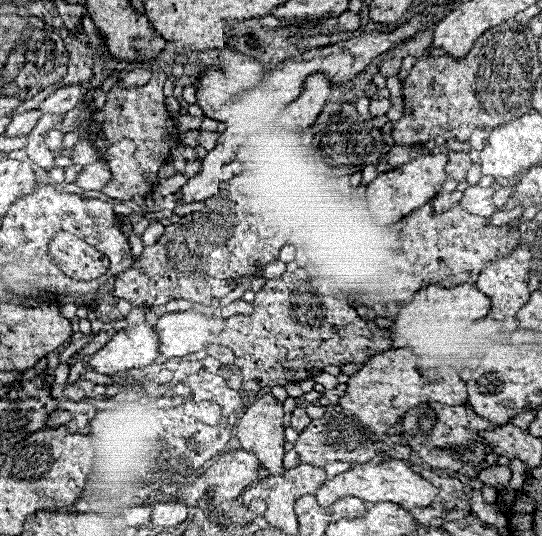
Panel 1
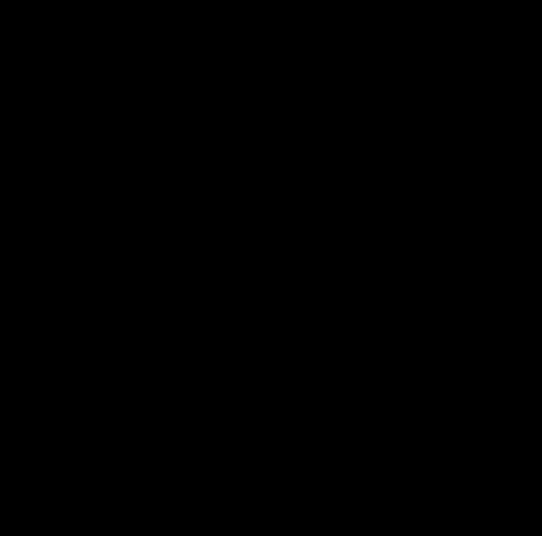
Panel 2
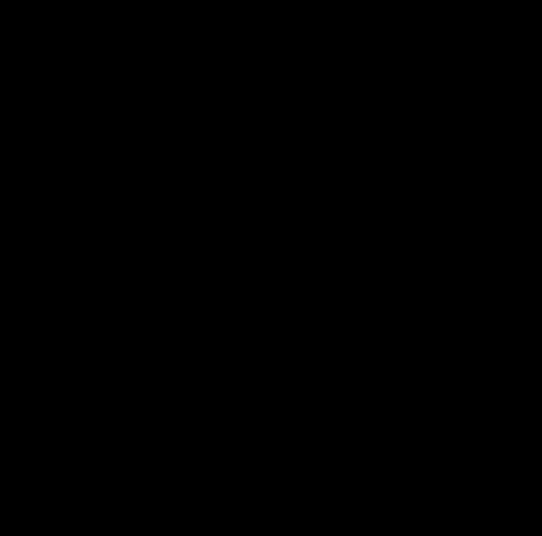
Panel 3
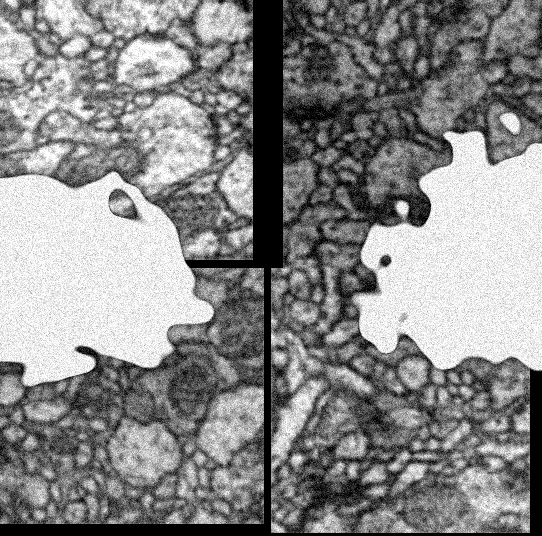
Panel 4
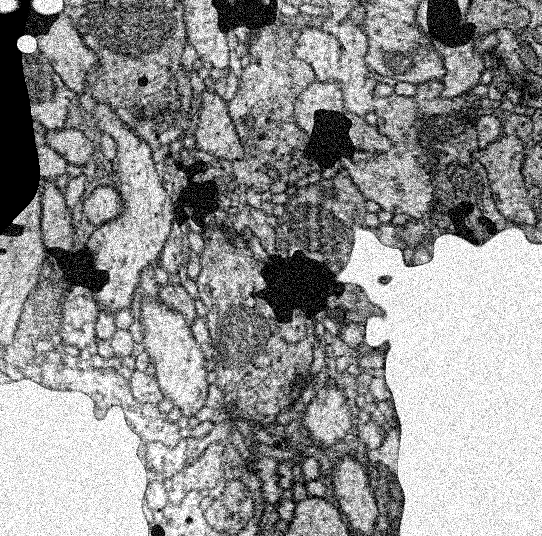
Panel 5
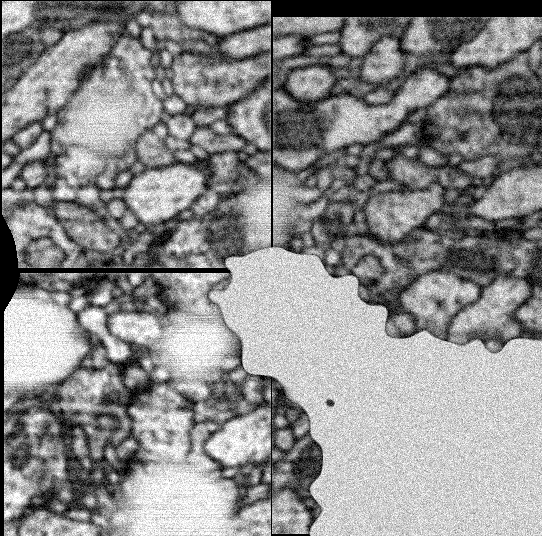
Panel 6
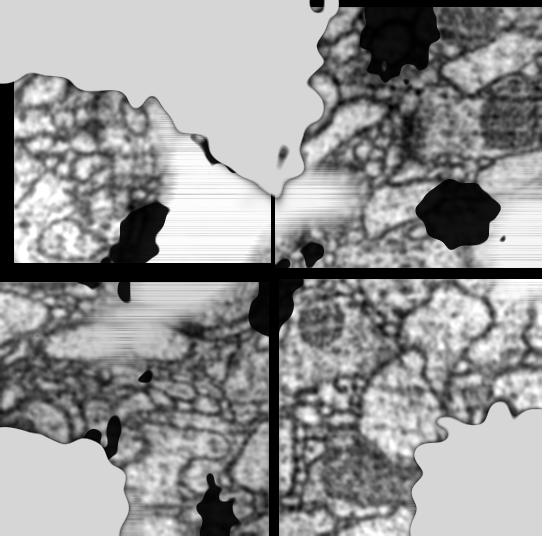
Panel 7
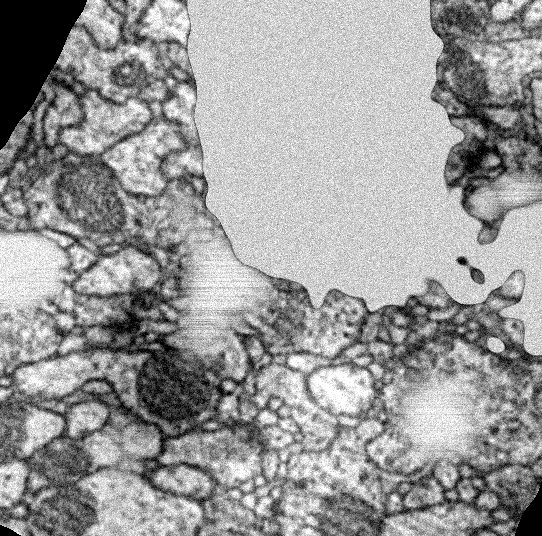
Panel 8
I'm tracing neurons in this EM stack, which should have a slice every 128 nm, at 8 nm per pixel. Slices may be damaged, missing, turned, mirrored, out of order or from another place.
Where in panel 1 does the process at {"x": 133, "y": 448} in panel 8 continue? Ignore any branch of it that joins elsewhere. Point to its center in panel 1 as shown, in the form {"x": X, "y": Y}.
{"x": 300, "y": 116}

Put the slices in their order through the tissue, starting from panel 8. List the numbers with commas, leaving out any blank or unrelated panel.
8, 6, 5, 7, 1, 4

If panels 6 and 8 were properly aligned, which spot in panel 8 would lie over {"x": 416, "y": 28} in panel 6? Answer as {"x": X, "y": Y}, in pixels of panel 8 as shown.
{"x": 34, "y": 435}

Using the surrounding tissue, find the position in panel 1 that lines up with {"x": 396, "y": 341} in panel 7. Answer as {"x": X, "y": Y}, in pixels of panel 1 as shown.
{"x": 382, "y": 330}

